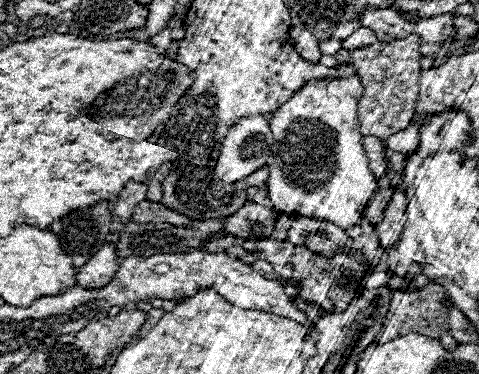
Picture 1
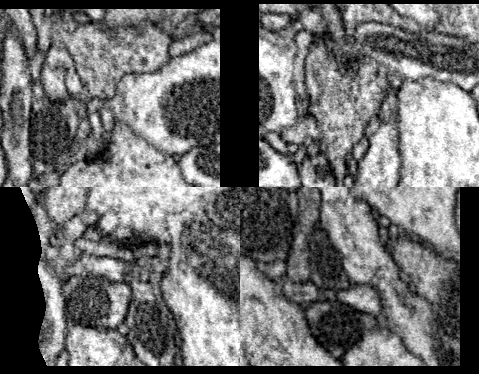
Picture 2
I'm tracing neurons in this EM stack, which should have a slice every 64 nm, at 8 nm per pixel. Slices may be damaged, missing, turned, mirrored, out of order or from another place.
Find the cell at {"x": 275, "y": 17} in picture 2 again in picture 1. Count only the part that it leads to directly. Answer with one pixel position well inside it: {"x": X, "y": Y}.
{"x": 376, "y": 210}

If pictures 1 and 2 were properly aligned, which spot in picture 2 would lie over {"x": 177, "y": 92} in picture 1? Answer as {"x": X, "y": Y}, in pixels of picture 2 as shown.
{"x": 209, "y": 233}

